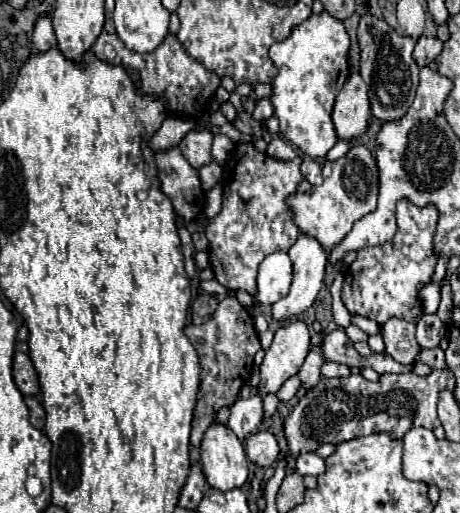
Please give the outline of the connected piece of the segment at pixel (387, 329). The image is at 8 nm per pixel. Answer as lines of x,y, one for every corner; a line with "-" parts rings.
391,318
387,324
381,326
381,338
385,342
385,352
405,366
413,364
421,352
417,338
415,338
415,324

